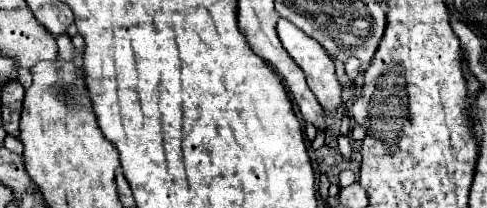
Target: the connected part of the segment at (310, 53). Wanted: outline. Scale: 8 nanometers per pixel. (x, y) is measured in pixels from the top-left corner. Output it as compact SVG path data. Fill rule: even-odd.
M279 19L277 23L277 35L285 47L285 51L291 55L291 59L303 69L309 89L315 93L315 97L319 99L319 103L323 105L325 111L333 111L341 105L341 83L337 81L335 75L335 65L331 61L331 57L325 53L325 49L319 43L313 43L313 39L309 39L309 35L305 35L301 29L293 27L293 23L289 23L287 19Z

